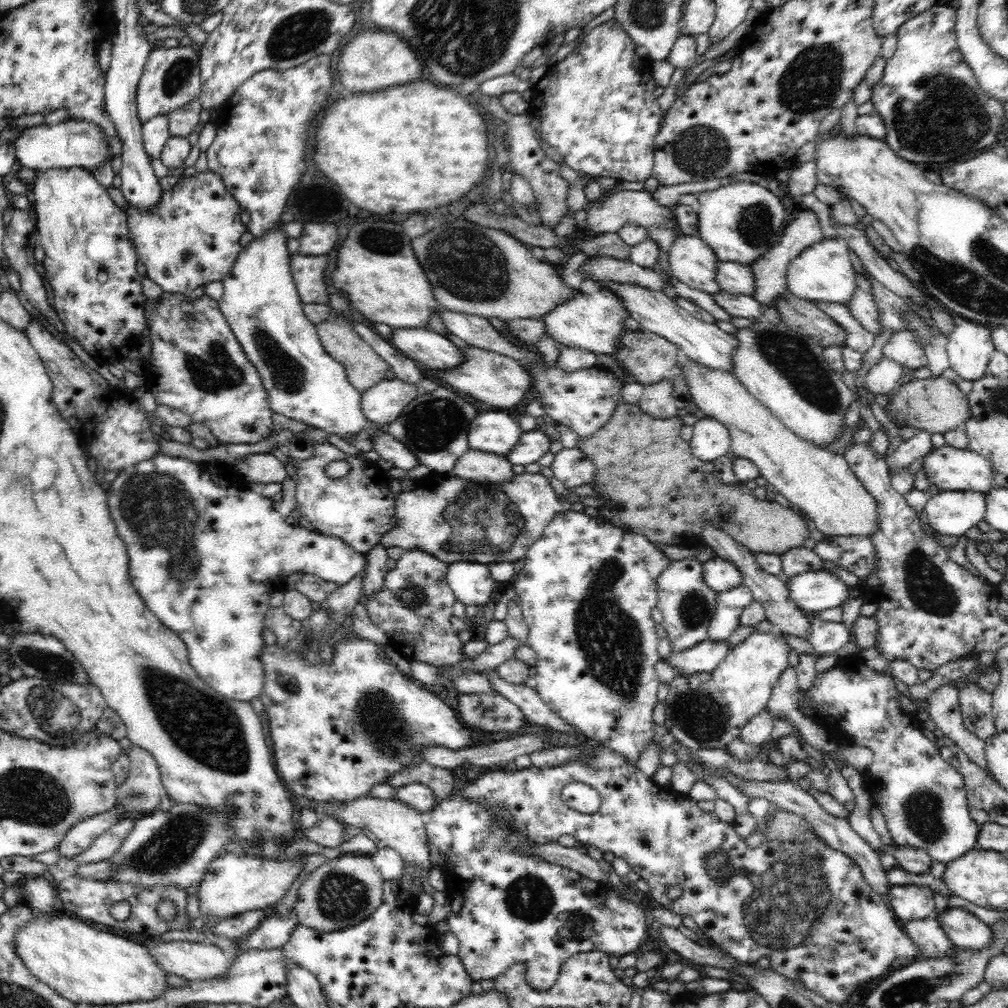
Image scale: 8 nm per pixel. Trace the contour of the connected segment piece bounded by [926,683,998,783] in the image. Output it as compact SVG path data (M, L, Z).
M948 683L940 686L928 699L926 714L937 724L938 729L956 742L974 764L986 771L988 778L998 783L986 760L985 740L970 733L964 726L958 689Z

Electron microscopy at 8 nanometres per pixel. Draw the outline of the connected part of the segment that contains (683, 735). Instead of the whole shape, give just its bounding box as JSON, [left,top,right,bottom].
[663,629,790,751]

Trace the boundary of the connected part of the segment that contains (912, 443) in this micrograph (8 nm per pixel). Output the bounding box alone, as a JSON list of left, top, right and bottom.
[885,429,932,476]

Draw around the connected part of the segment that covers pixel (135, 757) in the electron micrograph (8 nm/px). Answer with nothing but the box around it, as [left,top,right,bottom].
[116,744,167,821]

